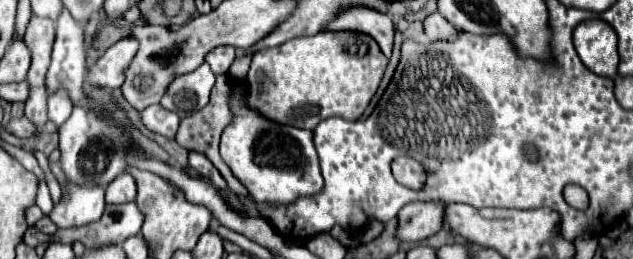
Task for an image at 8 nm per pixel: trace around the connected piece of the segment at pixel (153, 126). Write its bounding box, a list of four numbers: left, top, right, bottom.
[141,105,181,137]

